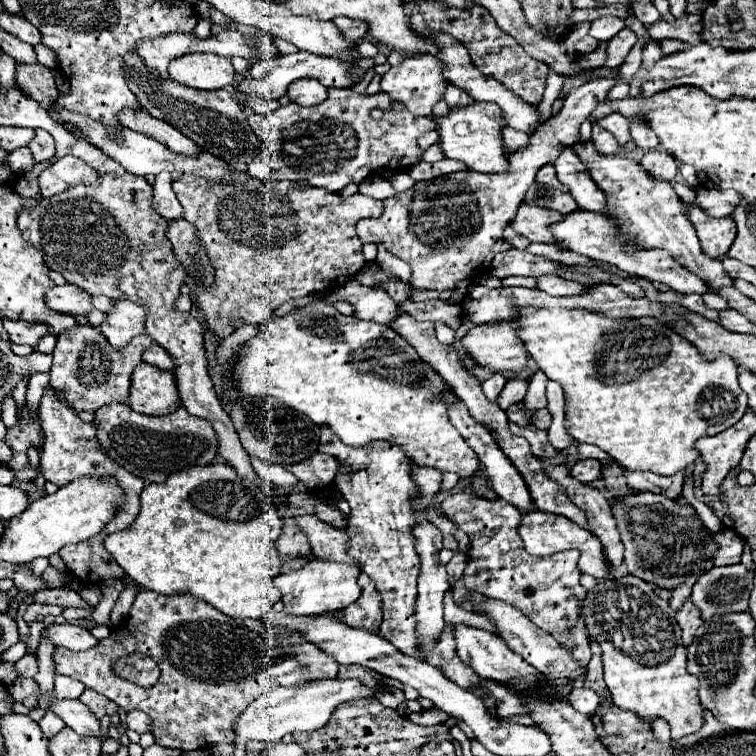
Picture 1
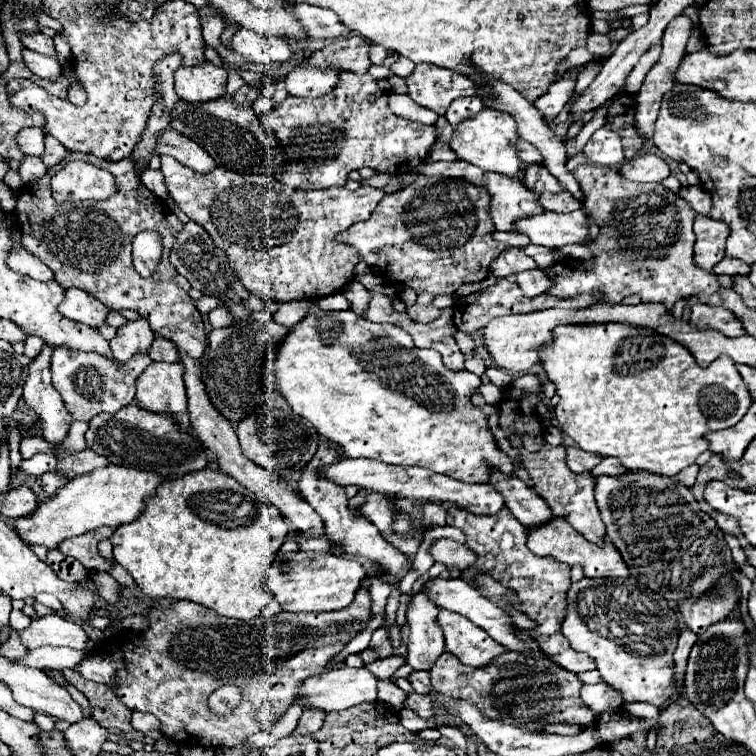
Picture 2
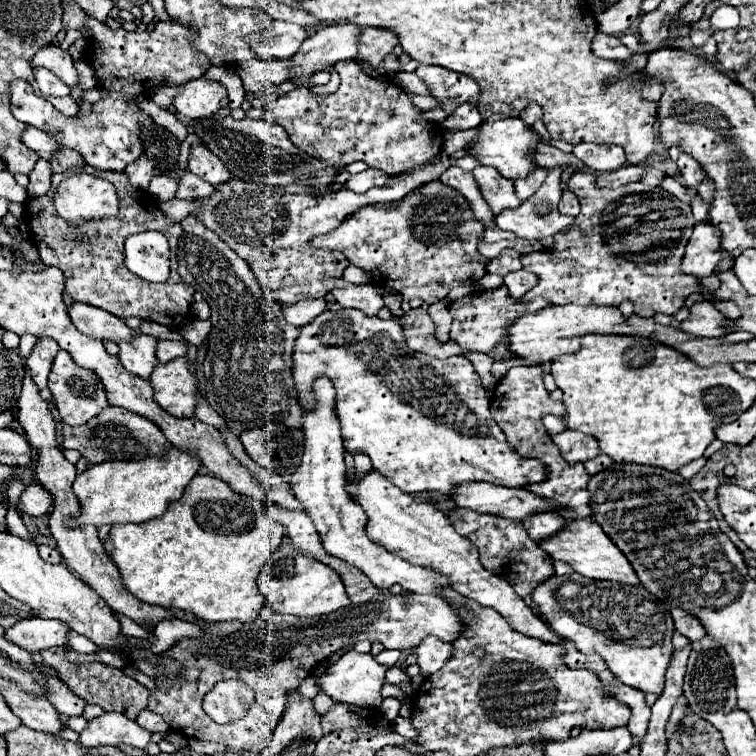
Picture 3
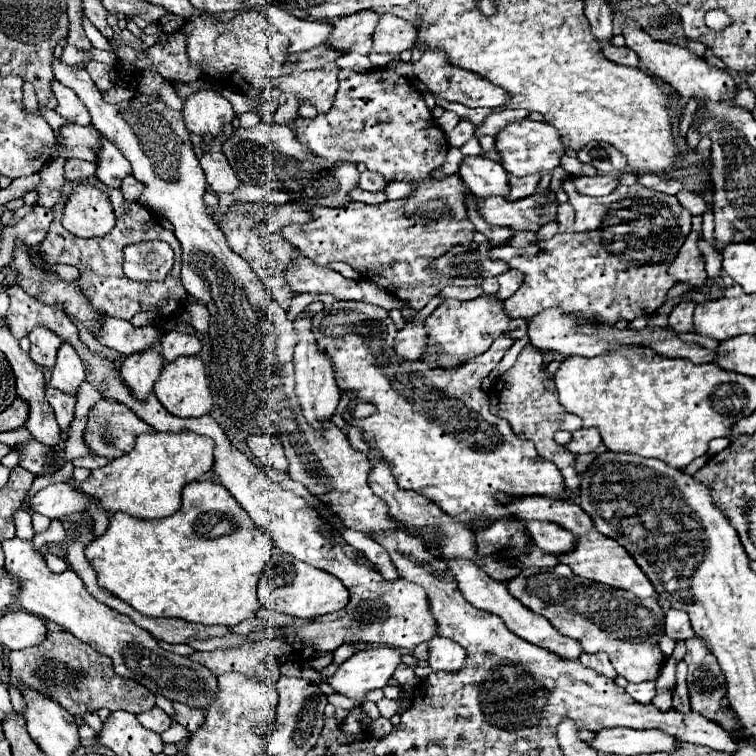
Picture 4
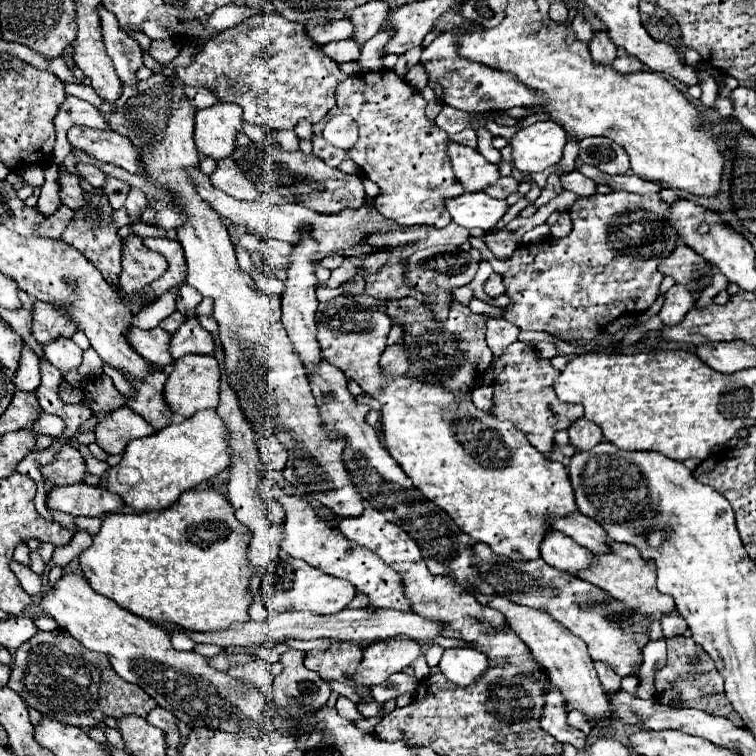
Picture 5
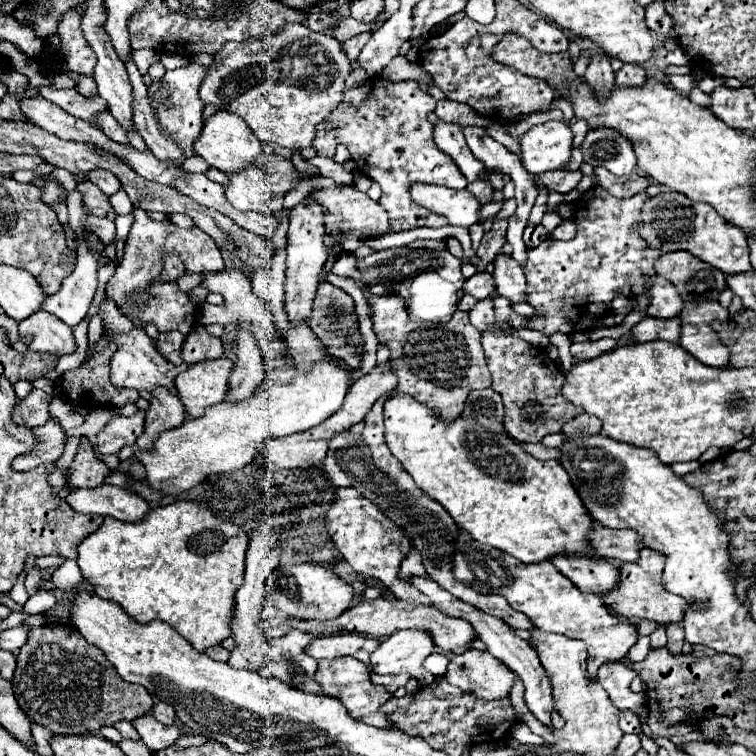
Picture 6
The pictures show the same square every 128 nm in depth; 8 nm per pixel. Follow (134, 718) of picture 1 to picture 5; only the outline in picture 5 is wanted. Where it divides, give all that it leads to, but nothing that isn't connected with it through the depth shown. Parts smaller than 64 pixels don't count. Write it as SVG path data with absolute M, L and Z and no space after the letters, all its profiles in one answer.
M156 706L148 716L148 722L150 724L154 724L154 726L158 726L160 730L164 730L166 734L166 744L171 748L178 748L180 744L180 732L178 729L178 724L176 724L176 718L174 718L174 714L172 712L168 712L168 710L164 710L164 708L160 708L160 706Z

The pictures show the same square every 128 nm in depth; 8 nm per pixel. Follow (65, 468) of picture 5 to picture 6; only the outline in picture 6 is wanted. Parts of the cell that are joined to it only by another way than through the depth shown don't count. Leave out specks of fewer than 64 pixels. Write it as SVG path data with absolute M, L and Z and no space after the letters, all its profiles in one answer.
M82 436L74 462L70 464L70 484L76 488L96 488L106 484L110 468L94 454L92 442Z

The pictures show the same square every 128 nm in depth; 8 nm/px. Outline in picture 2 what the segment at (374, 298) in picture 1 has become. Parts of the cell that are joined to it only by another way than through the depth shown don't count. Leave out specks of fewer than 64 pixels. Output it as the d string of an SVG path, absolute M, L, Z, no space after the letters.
M352 280L352 284L348 284L348 288L344 288L344 294L346 294L346 298L350 300L350 308L358 314L358 316L362 316L364 314L364 310L368 308L368 300L370 300L370 294L368 294L368 290L358 282L358 280Z

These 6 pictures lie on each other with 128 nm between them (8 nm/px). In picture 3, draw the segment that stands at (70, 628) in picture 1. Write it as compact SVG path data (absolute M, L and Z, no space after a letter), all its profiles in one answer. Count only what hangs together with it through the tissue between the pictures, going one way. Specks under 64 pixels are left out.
M38 616L22 618L14 626L6 628L6 640L28 650L28 652L38 652L44 648L68 644L66 632L70 628L66 624L60 624L58 620L44 620Z

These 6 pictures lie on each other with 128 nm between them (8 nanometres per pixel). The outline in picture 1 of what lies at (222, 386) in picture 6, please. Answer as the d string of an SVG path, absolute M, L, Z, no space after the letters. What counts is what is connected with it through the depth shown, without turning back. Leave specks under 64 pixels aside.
M140 364L132 374L132 392L128 404L140 414L172 414L180 406L178 386L172 370L160 370L150 364Z

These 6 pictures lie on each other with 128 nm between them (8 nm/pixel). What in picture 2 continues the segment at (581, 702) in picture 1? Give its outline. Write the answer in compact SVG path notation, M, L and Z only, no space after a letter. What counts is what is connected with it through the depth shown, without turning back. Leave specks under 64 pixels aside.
M606 682L584 686L580 696L582 696L584 704L588 708L592 708L594 712L606 712L610 708L620 708L624 702L624 698L618 694L618 690L614 690Z

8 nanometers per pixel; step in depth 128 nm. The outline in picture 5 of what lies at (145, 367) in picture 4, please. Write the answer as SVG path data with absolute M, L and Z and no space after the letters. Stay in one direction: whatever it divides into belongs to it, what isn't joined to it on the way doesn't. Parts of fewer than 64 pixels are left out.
M164 370L152 372L148 380L142 380L140 384L132 384L136 388L136 396L130 398L128 402L128 406L136 410L154 428L154 432L168 426L174 414L164 400L164 382L166 382Z

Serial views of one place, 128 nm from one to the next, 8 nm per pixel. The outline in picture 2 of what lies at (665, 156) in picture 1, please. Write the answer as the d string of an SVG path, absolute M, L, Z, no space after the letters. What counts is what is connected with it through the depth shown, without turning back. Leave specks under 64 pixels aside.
M646 152L622 164L620 174L632 182L662 182L670 176L670 168L658 154Z

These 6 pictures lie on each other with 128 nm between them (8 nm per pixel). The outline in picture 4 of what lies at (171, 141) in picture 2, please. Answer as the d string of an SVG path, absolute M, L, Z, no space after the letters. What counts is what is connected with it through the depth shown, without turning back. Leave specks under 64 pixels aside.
M206 152L200 158L200 164L204 166L206 182L214 192L218 192L218 194L234 192L242 186L242 182L234 174L234 170L230 168L230 164L222 152Z

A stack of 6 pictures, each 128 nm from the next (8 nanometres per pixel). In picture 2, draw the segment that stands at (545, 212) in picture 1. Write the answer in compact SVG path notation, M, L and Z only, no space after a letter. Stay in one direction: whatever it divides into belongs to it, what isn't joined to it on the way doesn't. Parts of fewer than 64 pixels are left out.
M496 172L484 174L486 188L490 192L490 214L496 230L512 232L512 220L520 216L532 216L544 208L538 204L538 196L528 192L518 178L508 180Z

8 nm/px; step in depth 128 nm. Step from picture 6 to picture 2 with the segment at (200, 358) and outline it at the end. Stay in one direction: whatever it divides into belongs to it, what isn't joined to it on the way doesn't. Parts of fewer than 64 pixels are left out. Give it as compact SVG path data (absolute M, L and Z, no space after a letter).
M156 336L154 344L152 344L150 358L154 362L180 362L180 354L178 354L176 344L172 340L162 338L162 336Z

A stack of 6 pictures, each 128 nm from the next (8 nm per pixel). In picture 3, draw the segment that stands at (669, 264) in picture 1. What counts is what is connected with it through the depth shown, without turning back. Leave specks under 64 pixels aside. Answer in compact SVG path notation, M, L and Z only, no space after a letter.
M556 168L550 170L550 174L544 180L542 188L534 196L530 196L528 200L524 200L518 208L506 208L506 210L502 210L494 218L496 220L496 226L502 228L502 230L510 230L518 238L524 238L524 240L542 240L542 238L554 236L560 230L566 230L574 222L574 218L562 216L558 212L558 202L560 202L560 174L562 172L556 172Z

